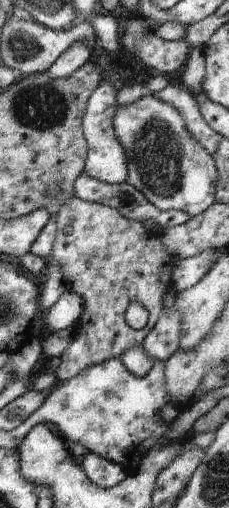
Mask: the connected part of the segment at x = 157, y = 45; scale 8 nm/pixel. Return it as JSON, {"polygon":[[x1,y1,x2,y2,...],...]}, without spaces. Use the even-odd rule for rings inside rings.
{"polygon":[[135,16,126,21,125,27,126,30,122,40,125,49,131,53,135,53,155,73,164,74,164,76,171,75,171,73,175,73,177,69,181,69,181,66,187,63,191,47,185,39,173,41,159,39,154,34,154,25,141,16]]}

